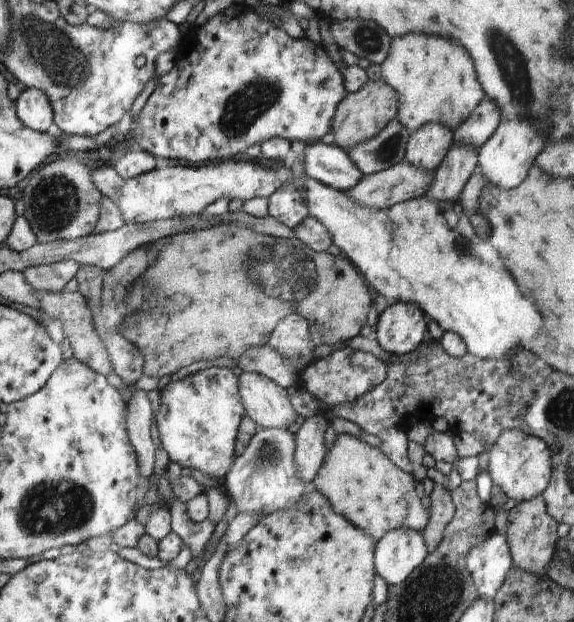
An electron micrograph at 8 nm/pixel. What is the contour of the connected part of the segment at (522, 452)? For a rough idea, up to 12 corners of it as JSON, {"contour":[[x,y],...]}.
{"contour":[[504,429],[487,471],[507,498],[527,501],[551,479],[541,438]]}

